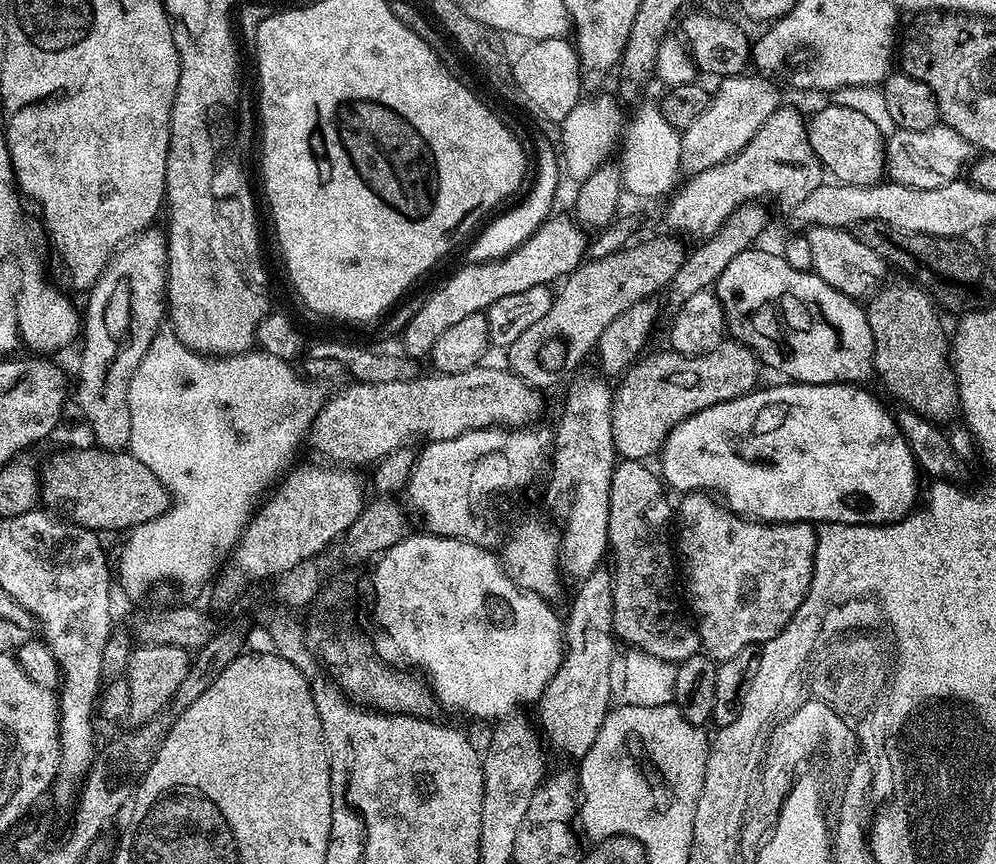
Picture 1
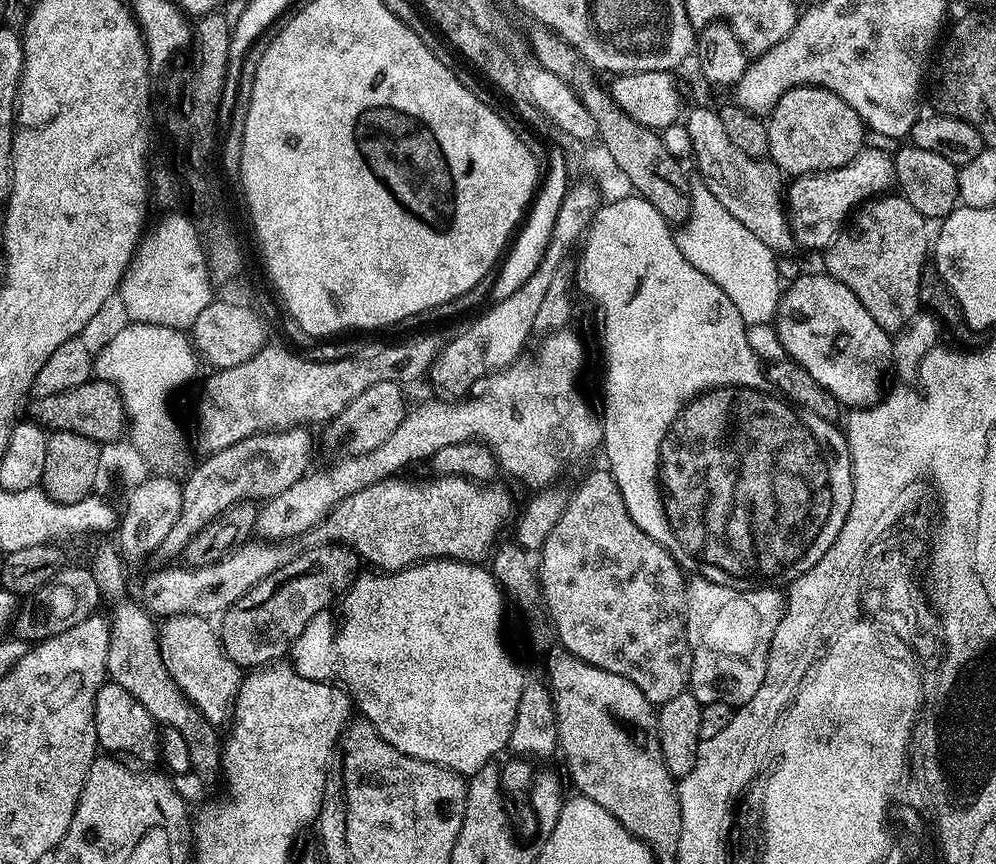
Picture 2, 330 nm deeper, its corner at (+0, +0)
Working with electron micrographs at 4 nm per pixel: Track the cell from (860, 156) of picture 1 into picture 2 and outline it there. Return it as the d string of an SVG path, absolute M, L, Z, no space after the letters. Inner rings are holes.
M811 84L786 90L786 94L782 94L782 98L778 98L778 102L771 108L766 123L770 138L768 156L773 164L779 166L781 173L788 175L789 172L789 177L792 178L806 176L810 172L825 172L831 168L846 166L846 162L854 159L864 147L866 125L858 113L850 106L846 106L846 102L838 98L838 94Z

